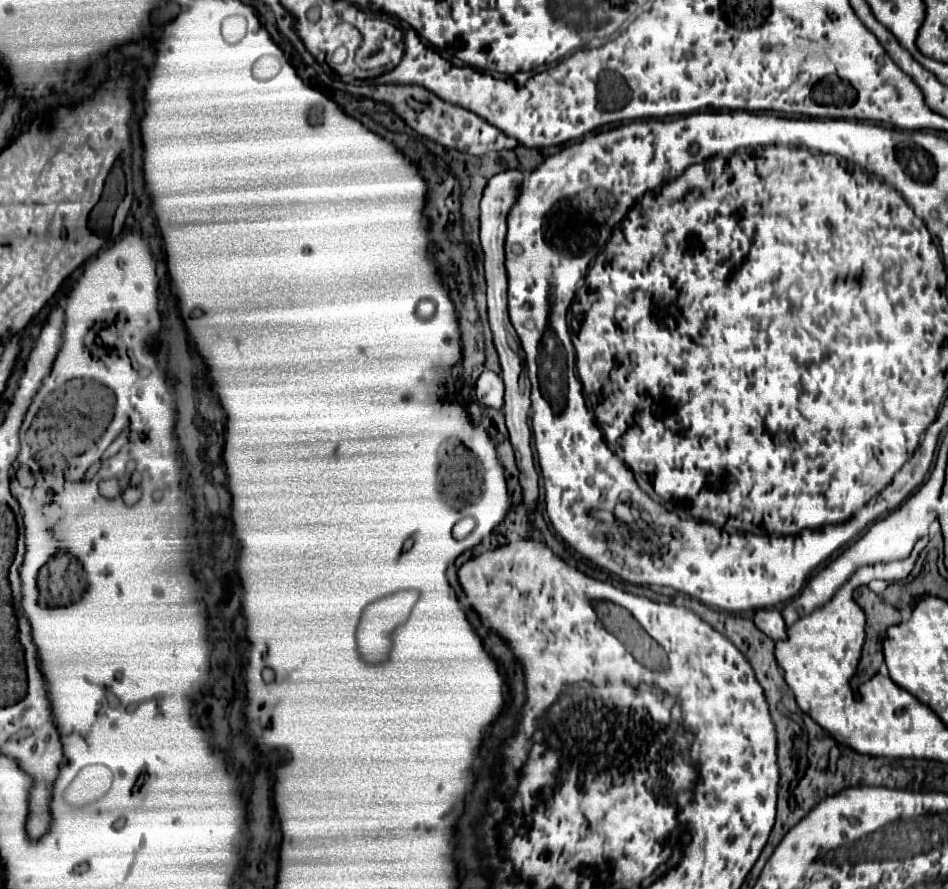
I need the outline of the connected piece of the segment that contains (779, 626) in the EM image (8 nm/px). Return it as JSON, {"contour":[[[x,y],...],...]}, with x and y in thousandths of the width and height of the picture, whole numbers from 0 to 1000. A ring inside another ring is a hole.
{"contour":[[[803,685],[803,687],[796,690],[794,699],[815,721],[824,721],[824,719],[830,717],[828,699],[826,699],[826,694],[824,694],[824,690],[820,685]]]}

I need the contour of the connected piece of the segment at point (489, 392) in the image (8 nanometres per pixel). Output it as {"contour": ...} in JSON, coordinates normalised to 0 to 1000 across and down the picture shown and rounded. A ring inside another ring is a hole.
{"contour":[[[509,417],[507,424],[503,426],[501,440],[503,440],[505,453],[509,453],[512,458],[518,458],[518,460],[528,460],[531,458],[533,435],[531,435],[531,426],[528,426],[526,420]]]}

